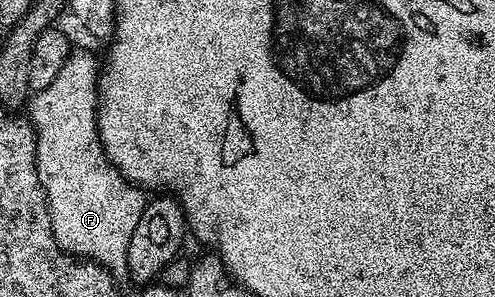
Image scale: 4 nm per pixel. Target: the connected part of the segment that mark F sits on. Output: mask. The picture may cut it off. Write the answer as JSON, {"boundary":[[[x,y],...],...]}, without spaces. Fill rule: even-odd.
{"boundary":[[[75,47],[64,62],[60,74],[48,82],[44,90],[29,97],[28,119],[36,138],[36,166],[42,187],[46,190],[46,205],[50,208],[50,221],[58,247],[75,258],[94,260],[114,275],[115,281],[130,280],[128,270],[128,242],[132,242],[132,230],[140,222],[140,214],[146,208],[147,193],[137,184],[124,179],[118,167],[106,157],[98,137],[98,78],[100,60],[86,48]]]}

